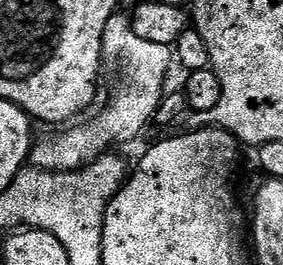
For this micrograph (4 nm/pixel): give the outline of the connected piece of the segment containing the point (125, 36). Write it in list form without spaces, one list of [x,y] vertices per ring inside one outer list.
[[[113,20],[109,22],[108,24],[108,32],[106,35],[106,46],[109,51],[112,50],[114,53],[117,54],[118,57],[121,58],[122,61],[124,61],[124,87],[121,88],[120,91],[117,92],[116,95],[113,96],[112,99],[108,102],[108,107],[105,108],[104,111],[101,112],[100,115],[97,116],[97,118],[92,118],[89,120],[88,123],[85,124],[85,126],[76,126],[73,125],[71,128],[73,130],[68,130],[65,132],[65,134],[56,134],[53,136],[53,138],[44,138],[35,143],[32,148],[32,152],[30,155],[30,162],[35,169],[38,170],[78,170],[81,171],[84,169],[84,167],[88,166],[90,163],[96,161],[97,158],[101,158],[103,154],[109,153],[113,149],[112,146],[115,144],[115,142],[128,142],[131,140],[131,138],[136,138],[139,136],[140,133],[143,132],[144,129],[148,126],[148,121],[151,120],[153,117],[154,119],[157,117],[158,111],[160,109],[161,102],[164,101],[166,97],[166,89],[164,90],[164,81],[168,78],[168,69],[171,68],[172,62],[174,66],[174,50],[171,46],[163,46],[162,44],[150,44],[150,40],[142,40],[137,34],[132,31],[132,23],[131,21],[124,20],[124,22],[119,22],[119,20]]]

